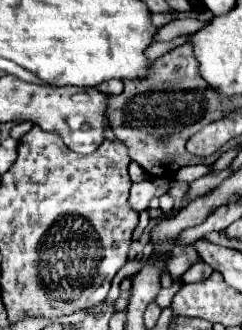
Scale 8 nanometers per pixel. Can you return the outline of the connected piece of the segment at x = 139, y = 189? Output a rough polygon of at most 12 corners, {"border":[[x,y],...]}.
{"border":[[152,181],[132,185],[130,205],[144,211],[150,199],[168,193],[172,181],[154,185]]}

